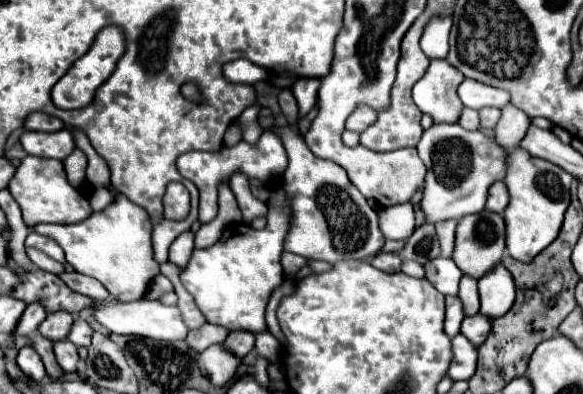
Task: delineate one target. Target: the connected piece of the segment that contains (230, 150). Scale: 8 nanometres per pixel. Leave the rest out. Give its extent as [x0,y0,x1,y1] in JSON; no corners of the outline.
[176,131,286,223]

